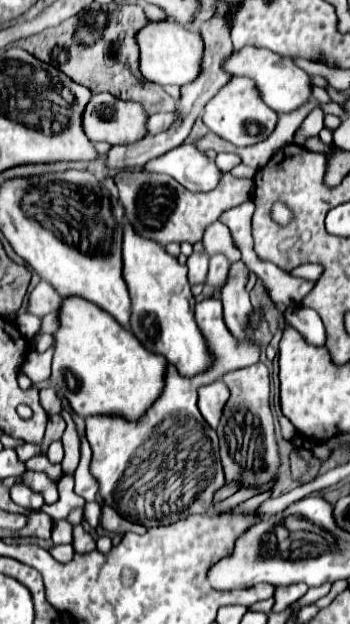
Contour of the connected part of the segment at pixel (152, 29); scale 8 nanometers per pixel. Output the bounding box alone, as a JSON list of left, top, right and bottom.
[137,21,203,85]

